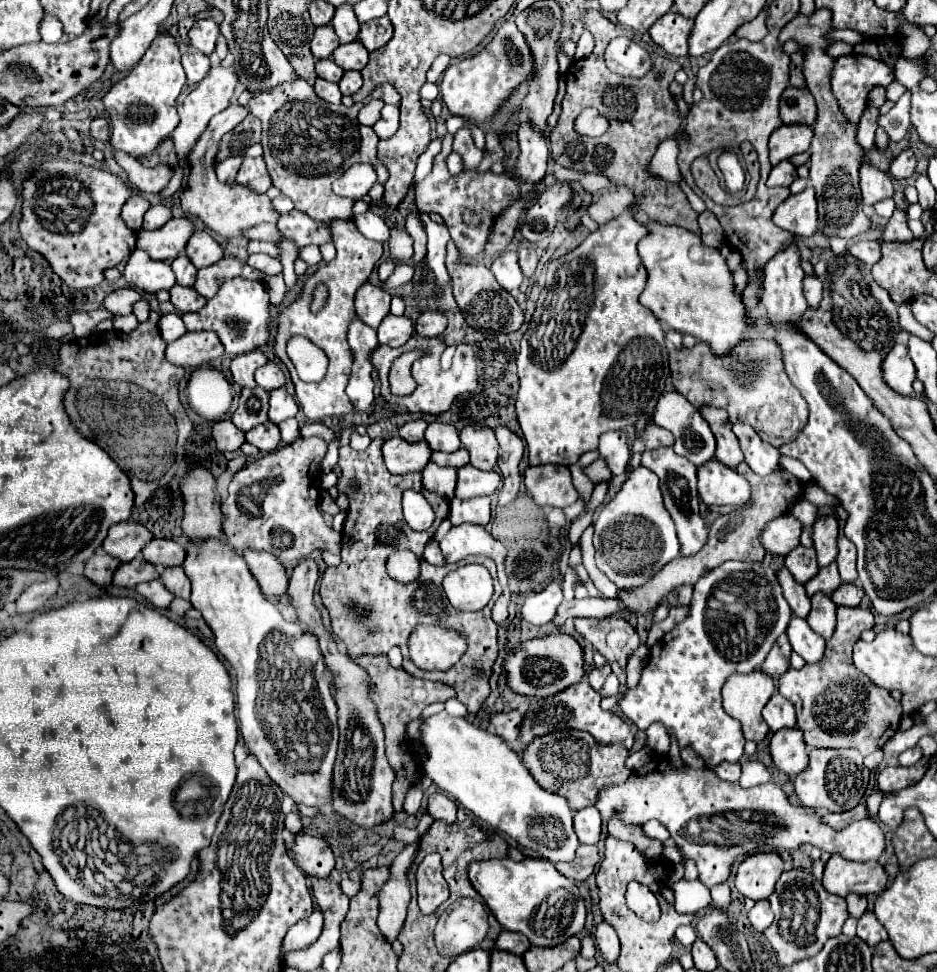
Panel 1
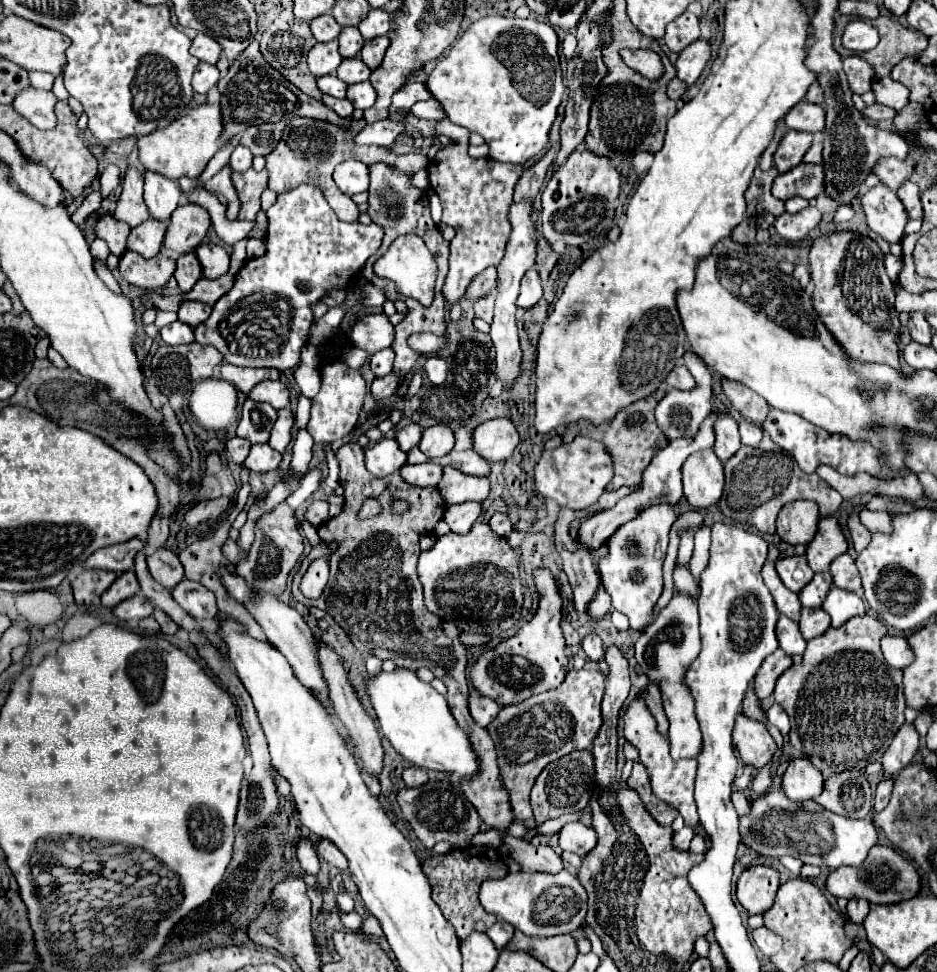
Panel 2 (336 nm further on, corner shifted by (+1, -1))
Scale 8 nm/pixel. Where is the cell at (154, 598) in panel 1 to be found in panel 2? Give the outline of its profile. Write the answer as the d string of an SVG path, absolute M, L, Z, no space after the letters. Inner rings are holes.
M134 595L126 601L122 601L120 605L114 607L114 615L120 619L120 621L130 621L130 619L144 619L148 615L152 615L152 603L146 599L146 597L140 597L140 595Z

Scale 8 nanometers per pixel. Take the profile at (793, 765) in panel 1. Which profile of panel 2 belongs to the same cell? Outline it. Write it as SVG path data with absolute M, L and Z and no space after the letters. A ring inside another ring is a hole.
M794 759L782 777L782 789L792 801L808 801L822 793L824 777L808 759Z

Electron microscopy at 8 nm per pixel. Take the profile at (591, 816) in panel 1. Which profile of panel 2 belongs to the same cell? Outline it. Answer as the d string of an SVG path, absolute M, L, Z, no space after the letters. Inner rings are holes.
M566 823L560 829L560 847L562 851L586 857L596 847L596 833L582 823Z

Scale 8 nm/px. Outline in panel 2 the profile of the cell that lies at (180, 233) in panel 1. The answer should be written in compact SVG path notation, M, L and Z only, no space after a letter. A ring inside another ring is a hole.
M196 203L180 205L170 217L166 231L166 245L180 255L190 253L202 243L208 229L210 217L204 207Z

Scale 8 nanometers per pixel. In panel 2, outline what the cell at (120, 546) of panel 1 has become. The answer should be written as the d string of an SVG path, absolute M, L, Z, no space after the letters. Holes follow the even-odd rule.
M130 539L120 545L98 549L88 557L84 563L84 569L108 569L114 573L124 573L132 569L136 553L142 549L142 543L138 539Z

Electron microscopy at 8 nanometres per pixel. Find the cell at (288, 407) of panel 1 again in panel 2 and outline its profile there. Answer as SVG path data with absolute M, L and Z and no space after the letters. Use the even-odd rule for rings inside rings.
M288 407L280 409L278 411L278 421L274 423L274 429L272 429L272 437L268 441L268 445L280 453L286 451L288 443L292 441L292 427L294 427L294 415Z

